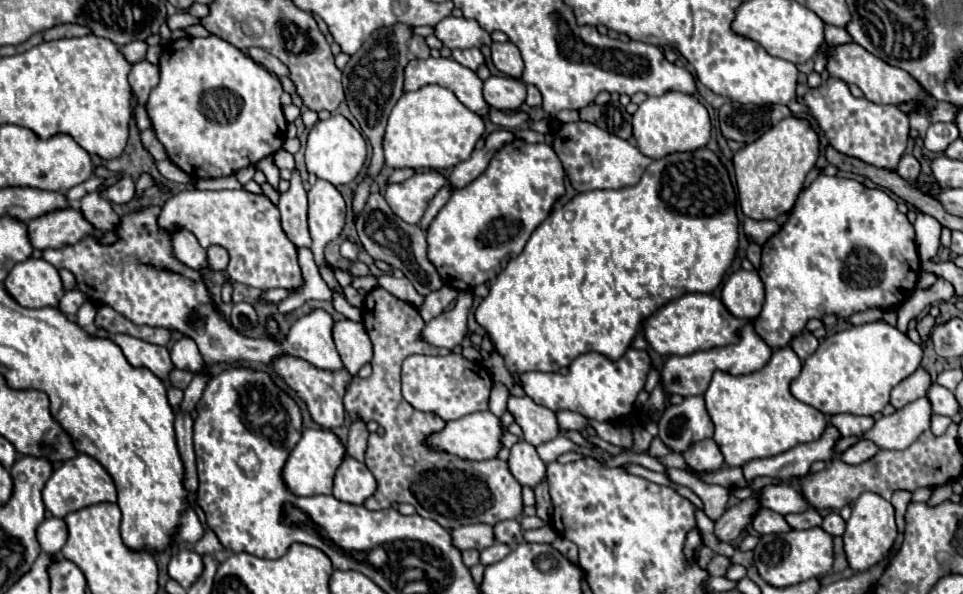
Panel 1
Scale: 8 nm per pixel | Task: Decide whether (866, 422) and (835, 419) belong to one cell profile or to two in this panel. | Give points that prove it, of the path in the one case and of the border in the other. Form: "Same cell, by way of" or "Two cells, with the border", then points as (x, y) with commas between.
Same cell, by way of (863, 420)

